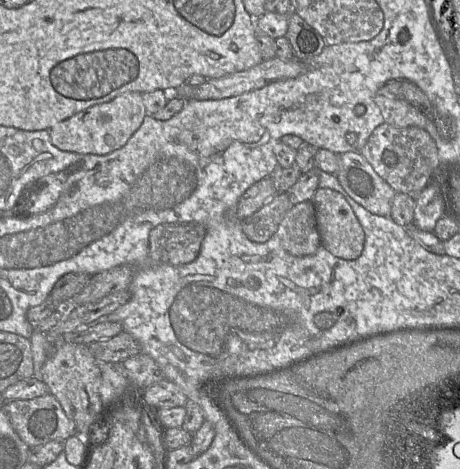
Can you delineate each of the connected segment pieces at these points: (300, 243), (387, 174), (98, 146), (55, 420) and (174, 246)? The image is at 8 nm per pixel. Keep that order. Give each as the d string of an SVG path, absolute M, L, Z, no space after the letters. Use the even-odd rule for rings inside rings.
M313 201L295 204L276 231L283 248L293 256L314 254L321 245Z
M385 122L374 129L360 154L397 193L411 196L420 193L442 171L435 140L416 126L396 127Z
M130 91L80 111L48 130L52 144L62 151L105 155L124 146L139 128L146 114L142 94Z
M50 393L29 400L7 401L1 407L20 439L30 448L76 434L75 423Z
M197 222L160 224L149 234L149 260L180 266L194 261L201 249L206 228Z

